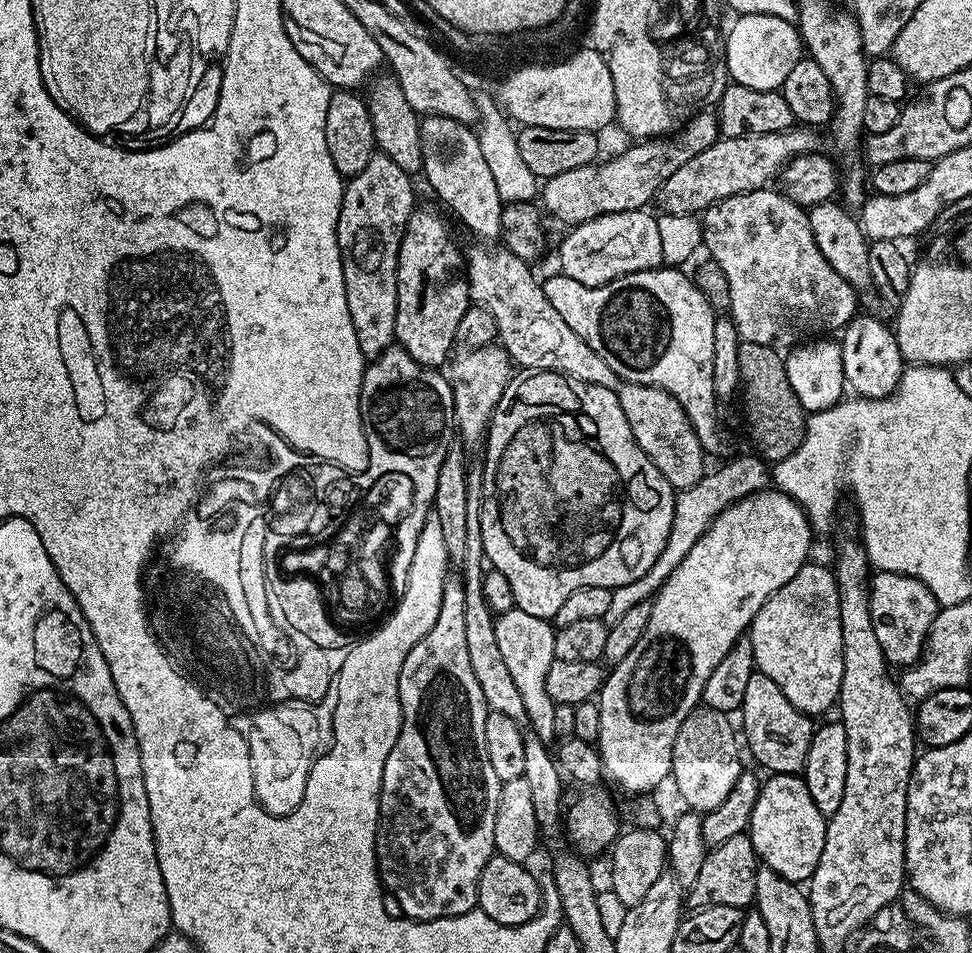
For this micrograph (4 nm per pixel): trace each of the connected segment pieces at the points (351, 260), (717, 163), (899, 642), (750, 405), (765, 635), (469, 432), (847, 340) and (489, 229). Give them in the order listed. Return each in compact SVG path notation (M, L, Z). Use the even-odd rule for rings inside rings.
M377 151L375 156L370 158L370 162L366 162L365 168L354 177L351 177L344 185L344 197L342 198L342 206L338 214L338 230L336 237L338 238L338 246L340 247L340 261L342 262L342 274L344 275L344 285L346 286L346 306L350 310L350 322L354 326L354 334L358 334L358 350L362 350L365 361L371 362L379 358L388 348L393 347L396 338L396 315L398 314L398 282L396 281L396 271L398 270L398 250L402 246L402 238L404 231L408 225L408 220L412 216L412 209L417 207L418 200L412 193L413 177L408 175L406 170L402 170L394 159L390 158L384 152Z
M793 126L778 134L754 134L742 138L726 136L716 140L710 150L694 154L690 162L678 166L678 170L666 178L660 188L658 204L661 204L664 212L690 216L702 214L711 204L731 196L769 187L773 183L771 180L775 181L790 161L815 153L820 148L820 140L812 132L815 131L804 126Z
M877 571L870 580L868 601L874 622L874 634L878 634L878 643L882 645L884 657L888 659L889 665L915 664L924 655L924 645L928 643L930 626L938 611L932 591L913 576Z
M758 342L741 343L740 383L744 416L748 419L748 432L756 443L755 451L768 462L790 458L802 442L808 421L798 394L794 394L794 386L790 386L790 378L786 378L784 356L777 349Z
M805 562L802 570L798 570L798 574L794 574L794 578L790 578L790 582L786 582L786 586L782 586L782 590L774 593L762 606L762 610L758 610L758 614L752 619L750 639L756 668L762 674L766 674L766 678L778 682L778 690L782 690L782 694L786 694L786 698L790 698L790 702L797 710L805 712L810 717L819 718L831 704L833 707L840 698L840 687L842 686L842 622L840 621L840 587L836 585L835 571L831 567L823 568L820 564L812 563Z
M489 346L476 349L467 354L455 357L451 365L450 383L454 394L454 410L456 411L456 426L458 436L465 440L465 445L475 440L483 441L488 431L488 423L492 421L494 410L506 390L506 386L513 379L514 365L508 358L507 352L500 346Z
M856 314L853 315L852 320L850 321L850 323L845 324L843 329L842 329L842 333L841 335L842 338L840 337L840 345L841 345L841 350L842 350L842 360L843 360L843 372L844 372L844 383L845 385L847 385L847 387L849 389L852 388L855 393L855 395L857 397L859 397L859 399L862 400L885 400L887 398L887 396L892 395L892 391L898 387L898 385L900 385L900 379L902 377L904 377L904 369L906 367L906 361L905 358L903 356L903 354L900 352L900 347L898 346L898 342L896 341L896 333L895 331L893 331L893 329L891 327L888 328L886 325L883 324L882 321L880 320L875 320L874 317L872 317L872 314L864 314L864 315L868 315L868 316L860 316L861 314Z
M425 116L420 120L420 136L421 156L424 158L422 176L436 191L437 198L441 200L439 203L453 217L456 215L476 238L484 242L495 241L492 239L500 236L506 201L498 194L498 186L494 186L494 177L490 174L490 166L486 166L479 135L469 125L454 118Z

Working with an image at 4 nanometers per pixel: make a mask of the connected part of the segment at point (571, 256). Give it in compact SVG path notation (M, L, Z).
M648 210L606 214L575 225L560 244L560 268L565 276L586 286L608 284L638 270L659 268L664 264L662 241L656 216Z

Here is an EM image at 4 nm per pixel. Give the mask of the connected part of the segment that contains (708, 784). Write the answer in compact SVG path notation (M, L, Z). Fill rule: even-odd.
M697 706L686 718L686 722L682 722L678 738L674 738L670 780L676 783L677 794L693 812L705 814L721 806L741 774L742 744L737 729L735 732L728 720L731 720L729 713Z

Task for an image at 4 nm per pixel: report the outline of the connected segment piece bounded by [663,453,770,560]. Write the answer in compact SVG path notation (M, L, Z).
M750 454L738 456L722 465L718 470L705 473L705 476L693 487L681 489L677 493L677 497L684 500L684 516L680 516L680 503L676 501L671 530L676 532L674 524L680 524L680 532L684 532L684 536L688 536L688 540L684 540L684 544L680 544L680 548L676 548L676 544L672 544L672 540L668 538L667 544L663 548L665 552L676 552L676 556L680 556L680 559L683 560L689 554L692 546L696 544L698 538L712 524L713 518L718 513L734 502L748 497L750 493L763 492L769 487L769 465L759 455Z

